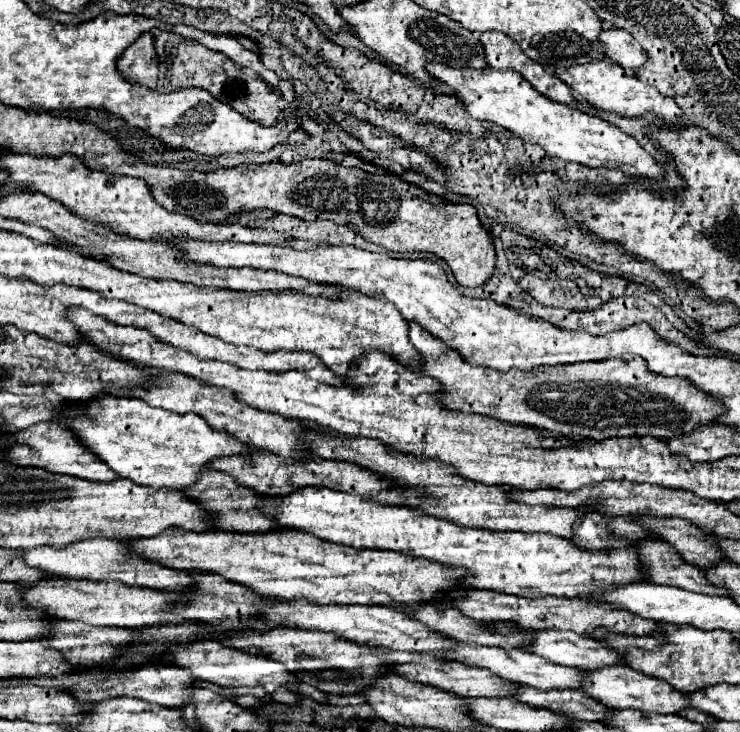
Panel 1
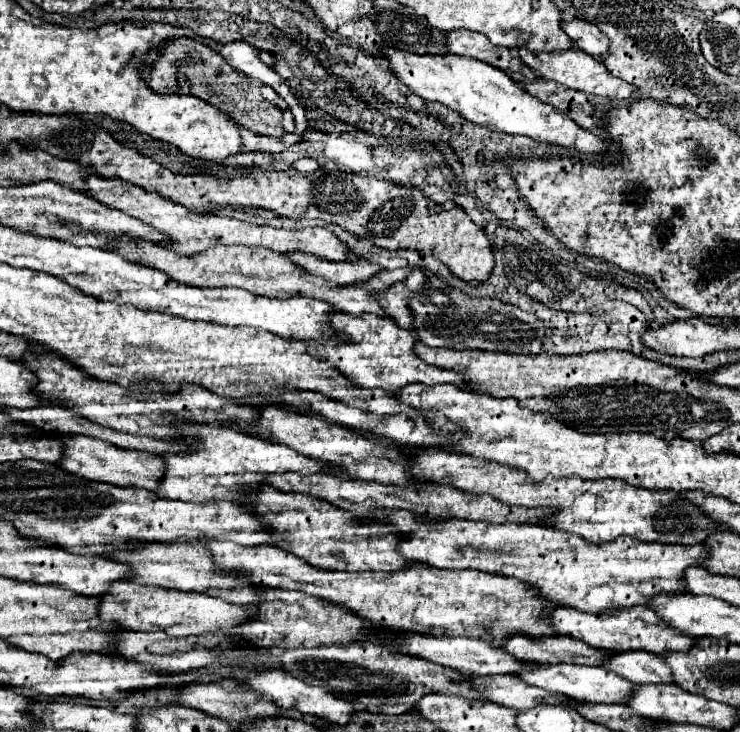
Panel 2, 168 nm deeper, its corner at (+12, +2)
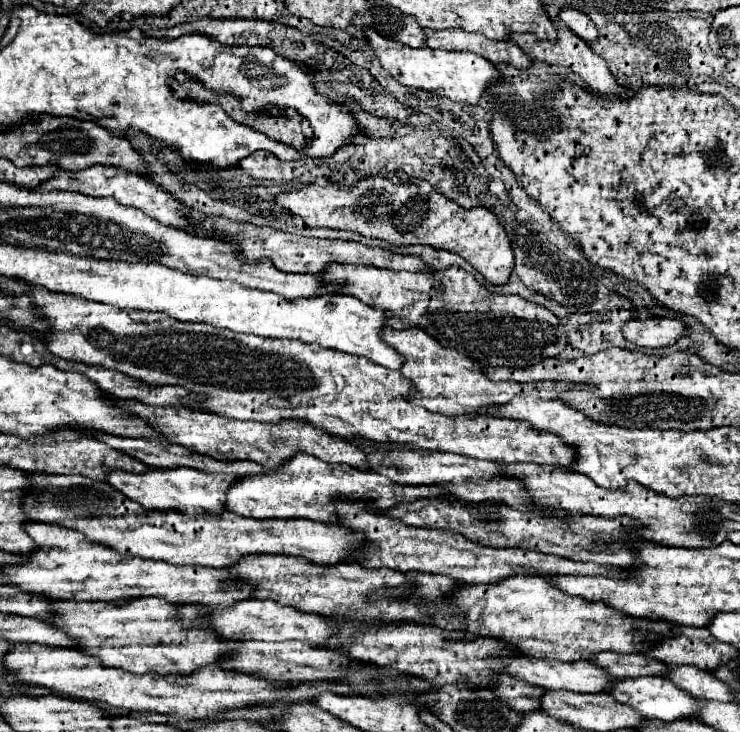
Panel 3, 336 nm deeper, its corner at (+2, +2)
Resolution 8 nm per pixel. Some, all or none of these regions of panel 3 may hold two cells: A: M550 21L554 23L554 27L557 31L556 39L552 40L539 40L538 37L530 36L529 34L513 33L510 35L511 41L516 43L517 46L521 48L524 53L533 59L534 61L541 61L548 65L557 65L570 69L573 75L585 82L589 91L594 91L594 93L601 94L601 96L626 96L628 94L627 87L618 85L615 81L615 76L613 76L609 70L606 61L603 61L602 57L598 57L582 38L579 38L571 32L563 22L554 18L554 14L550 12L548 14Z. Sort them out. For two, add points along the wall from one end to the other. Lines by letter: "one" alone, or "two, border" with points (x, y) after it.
A: one

